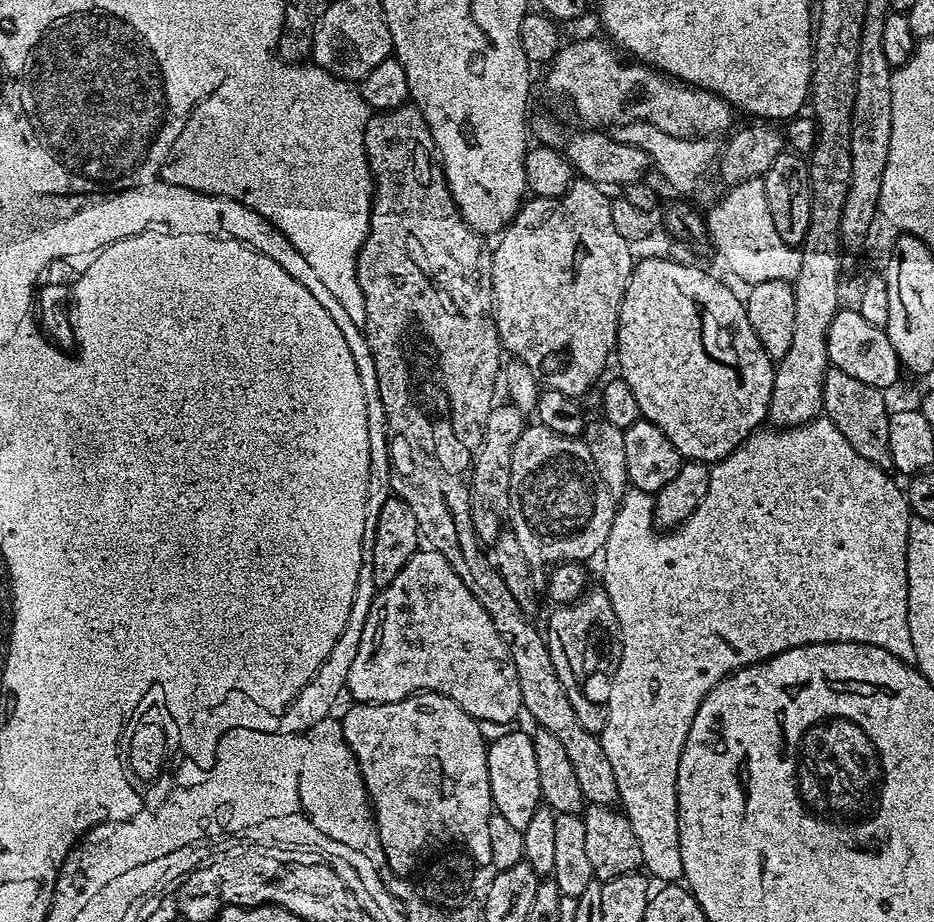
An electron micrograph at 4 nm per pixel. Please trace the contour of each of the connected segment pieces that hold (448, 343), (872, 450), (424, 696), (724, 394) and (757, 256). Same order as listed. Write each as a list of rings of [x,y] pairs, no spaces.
[[[409,102],[401,106],[401,108],[392,108],[388,112],[376,112],[369,115],[366,122],[364,145],[368,155],[368,165],[372,171],[372,182],[376,197],[372,201],[372,223],[368,229],[368,237],[364,240],[364,245],[360,247],[360,253],[356,259],[356,273],[358,274],[358,286],[362,286],[362,298],[366,298],[367,302],[366,322],[362,325],[364,337],[368,339],[368,345],[374,354],[374,370],[378,370],[378,392],[382,394],[382,402],[386,410],[388,449],[392,459],[393,493],[399,496],[402,502],[406,502],[406,506],[410,506],[410,510],[414,510],[414,514],[418,518],[421,537],[426,541],[426,544],[428,540],[427,547],[431,551],[440,552],[442,558],[446,558],[446,562],[450,562],[454,574],[458,574],[458,578],[462,578],[462,582],[466,582],[470,594],[474,594],[474,598],[478,598],[478,602],[482,602],[482,610],[486,610],[486,614],[490,614],[490,622],[494,622],[494,630],[498,630],[498,634],[502,637],[502,642],[506,642],[506,646],[510,650],[510,658],[514,662],[514,670],[518,674],[518,690],[520,691],[520,703],[523,711],[525,713],[529,712],[540,723],[537,725],[543,731],[554,734],[554,738],[558,738],[558,742],[562,742],[566,755],[570,757],[570,766],[574,766],[574,774],[578,777],[578,786],[582,786],[582,794],[585,801],[593,804],[615,805],[620,799],[618,778],[614,778],[614,769],[610,766],[610,758],[606,758],[606,750],[602,750],[602,742],[599,735],[590,733],[579,722],[575,708],[558,678],[558,670],[554,670],[554,662],[551,661],[551,652],[548,649],[545,633],[541,629],[539,632],[528,621],[529,613],[520,605],[518,598],[514,598],[514,594],[510,594],[510,589],[506,587],[506,582],[500,577],[500,571],[490,559],[489,553],[487,556],[482,550],[484,548],[479,537],[476,536],[474,522],[472,521],[470,476],[436,476],[436,460],[432,456],[430,430],[432,430],[434,436],[438,436],[438,434],[442,434],[442,436],[468,436],[468,442],[480,442],[484,436],[484,425],[487,422],[487,416],[494,407],[487,402],[491,379],[493,375],[498,380],[502,376],[502,359],[500,360],[500,356],[502,357],[502,345],[492,313],[492,258],[489,249],[484,249],[485,241],[461,218],[460,212],[456,208],[456,203],[452,201],[452,192],[448,189],[441,169],[438,167],[437,157],[434,155],[432,132],[428,129],[426,118],[415,103]]]
[[[829,367],[824,386],[822,389],[824,395],[823,415],[838,430],[842,430],[842,438],[866,458],[874,466],[888,470],[892,468],[892,459],[890,458],[890,407],[884,401],[885,393],[874,386],[866,386],[866,382],[858,382],[858,378],[850,378],[850,374],[842,374],[842,370]]]
[[[415,692],[396,702],[385,704],[357,704],[353,703],[342,715],[342,727],[344,730],[344,741],[350,746],[350,750],[356,755],[356,761],[360,767],[360,776],[364,780],[364,788],[368,792],[370,807],[374,813],[375,835],[378,837],[379,847],[382,849],[382,856],[388,859],[389,869],[395,873],[400,868],[408,868],[412,864],[412,852],[424,844],[424,840],[448,840],[448,836],[460,836],[464,840],[464,851],[472,857],[477,865],[491,865],[492,855],[490,854],[490,818],[494,815],[492,807],[492,795],[490,794],[490,774],[488,773],[488,744],[479,732],[476,719],[462,706],[458,706],[448,696],[437,692]]]
[[[652,256],[635,265],[632,269],[632,277],[626,286],[626,294],[620,303],[620,317],[618,318],[618,330],[616,331],[615,359],[620,359],[619,379],[626,382],[638,402],[638,410],[643,419],[656,424],[674,442],[678,454],[685,461],[698,460],[709,466],[718,460],[724,460],[732,452],[735,452],[753,432],[761,427],[760,423],[768,420],[768,407],[770,406],[770,394],[774,390],[774,361],[768,357],[766,350],[758,342],[754,330],[750,326],[748,309],[745,301],[740,300],[720,280],[715,280],[708,272],[695,268],[692,264],[679,264],[676,260],[663,260],[660,256]]]
[[[763,179],[741,180],[727,191],[706,213],[707,239],[712,240],[725,266],[738,279],[745,280],[748,286],[775,280],[794,282],[800,269],[800,253],[793,245],[778,238],[778,230],[774,230],[774,222],[770,218],[770,206],[766,206]]]

